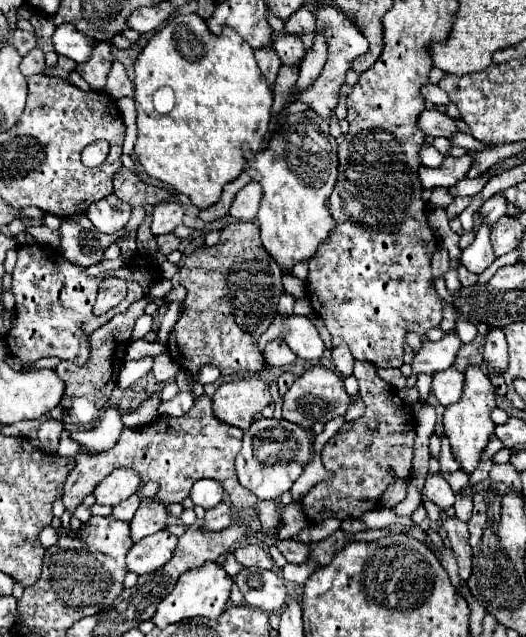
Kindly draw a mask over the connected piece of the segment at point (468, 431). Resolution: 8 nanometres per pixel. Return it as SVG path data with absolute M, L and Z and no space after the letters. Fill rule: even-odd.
M468 367L464 371L464 393L460 401L452 403L444 411L444 433L450 439L454 457L460 461L462 471L472 473L480 461L480 453L486 447L490 435L494 433L494 423L490 419L490 411L494 409L494 387L486 373L480 367Z

